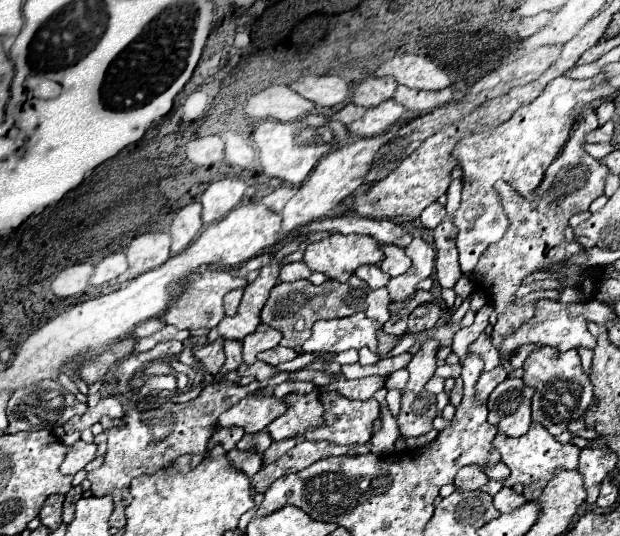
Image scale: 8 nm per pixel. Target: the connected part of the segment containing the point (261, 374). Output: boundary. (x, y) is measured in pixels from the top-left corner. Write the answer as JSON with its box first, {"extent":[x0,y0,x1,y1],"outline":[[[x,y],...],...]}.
{"extent":[242,360,278,388],"outline":[[[260,360],[256,362],[256,364],[252,364],[252,366],[244,366],[242,368],[242,374],[250,374],[250,376],[254,376],[256,380],[258,380],[258,384],[260,384],[260,388],[266,388],[266,384],[270,384],[270,380],[278,374],[278,370],[274,368],[274,366],[268,366],[268,364],[262,364]]]}

